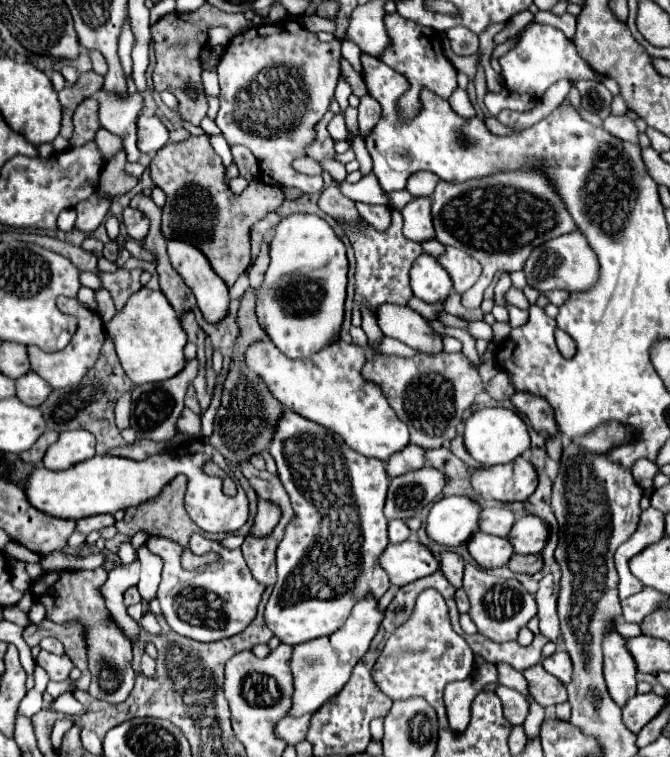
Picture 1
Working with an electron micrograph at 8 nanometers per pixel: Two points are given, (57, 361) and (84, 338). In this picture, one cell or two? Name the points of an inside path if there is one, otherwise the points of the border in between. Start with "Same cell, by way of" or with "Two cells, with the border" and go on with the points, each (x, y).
Same cell, by way of (69, 356)

